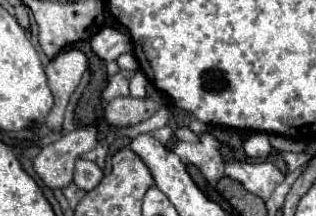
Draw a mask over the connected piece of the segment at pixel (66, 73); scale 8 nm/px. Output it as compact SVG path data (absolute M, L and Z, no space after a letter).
M79 50L59 52L45 68L49 88L55 96L55 106L47 116L47 126L51 130L59 130L63 124L63 112L69 104L71 94L77 90L83 72L87 70L87 58Z

